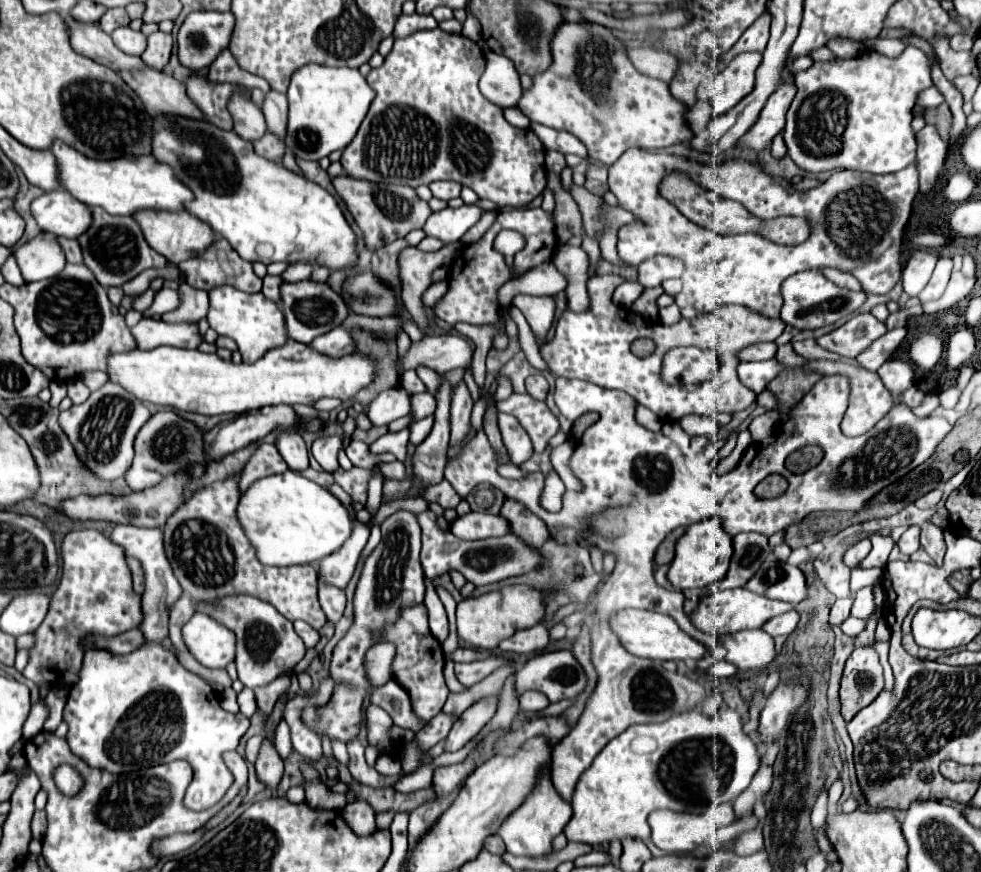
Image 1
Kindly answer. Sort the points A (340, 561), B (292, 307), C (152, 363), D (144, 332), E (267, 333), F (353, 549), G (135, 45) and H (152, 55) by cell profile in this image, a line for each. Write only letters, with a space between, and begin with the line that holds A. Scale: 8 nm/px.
A F
B
C
D
E
G
H

